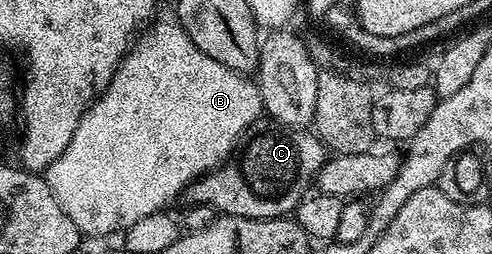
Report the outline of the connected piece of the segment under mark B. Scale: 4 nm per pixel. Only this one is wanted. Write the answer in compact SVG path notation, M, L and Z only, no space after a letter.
M157 16L135 38L132 48L120 60L120 65L114 71L114 75L105 87L104 92L80 116L80 122L74 131L74 137L70 139L70 143L66 147L66 151L62 151L62 155L58 155L58 159L54 159L54 163L46 170L46 180L54 199L58 199L58 207L62 207L62 211L66 215L70 215L70 219L74 219L74 223L80 228L81 234L85 238L104 237L107 233L123 234L125 229L128 229L134 223L138 223L138 219L146 219L146 215L154 215L167 210L169 208L168 204L175 197L179 198L191 181L197 181L212 169L223 165L231 157L232 150L236 148L244 132L255 121L261 120L264 113L259 84L251 76L235 73L230 67L218 63L218 59L210 59L210 55L198 51L198 47L194 47L194 39L190 39L186 35L186 31L175 16L159 17Z

